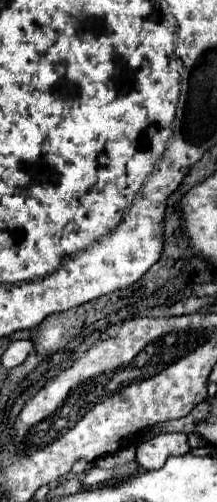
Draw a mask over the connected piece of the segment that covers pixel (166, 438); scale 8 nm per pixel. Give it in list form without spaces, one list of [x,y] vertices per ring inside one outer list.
[[[172,432],[172,434],[158,434],[152,436],[150,440],[138,444],[136,450],[136,462],[144,470],[158,470],[164,466],[168,456],[178,456],[178,454],[188,454],[190,444],[188,436],[182,432]]]

